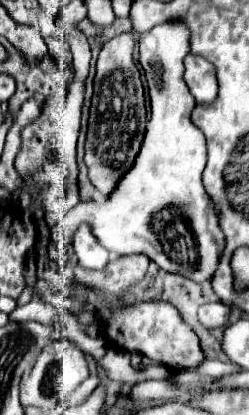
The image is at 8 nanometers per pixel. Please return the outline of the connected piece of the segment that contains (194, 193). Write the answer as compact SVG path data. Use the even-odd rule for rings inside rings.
M171 21L171 23L163 23L163 25L159 25L159 27L153 27L151 31L147 31L147 33L143 33L141 35L141 39L139 39L139 45L141 45L141 55L139 55L139 63L141 63L141 67L145 69L145 77L147 77L147 85L149 85L149 99L151 99L151 121L147 123L147 133L145 133L145 139L143 139L143 147L141 147L141 151L139 151L139 155L137 155L137 159L135 159L135 167L131 167L131 171L123 177L123 183L119 183L119 187L111 193L111 197L107 197L105 201L85 201L85 203L79 203L79 205L75 205L61 221L59 221L59 235L61 235L61 249L67 253L69 249L71 249L71 239L73 239L73 231L75 231L75 227L79 225L79 223L89 223L91 227L93 227L93 233L95 233L95 237L99 239L99 243L103 245L103 247L107 247L107 251L113 255L113 257L119 257L119 255L131 255L131 253L145 253L151 261L155 261L163 271L169 271L169 273L179 273L179 275L183 275L183 277L187 277L187 279L193 279L195 283L203 283L203 281L209 281L213 275L215 275L215 269L217 269L217 265L219 265L219 255L223 253L223 247L225 247L225 237L223 237L223 231L221 231L221 227L219 227L219 217L217 217L217 213L215 213L215 207L213 207L213 201L209 199L209 195L205 193L205 189L203 189L203 183L201 183L201 173L203 173L203 169L205 169L205 161L207 161L207 153L205 153L205 139L203 139L203 133L199 131L199 129L195 129L195 125L191 123L191 111L193 111L193 107L195 107L195 99L193 99L193 95L189 93L189 89L187 89L187 85L185 85L185 81L183 81L183 71L185 71L185 67L183 67L183 59L185 59L185 55L189 53L189 29L181 23L181 21ZM163 209L175 209L177 213L173 213L173 219L171 219L171 223L169 225L163 225L165 221L161 219L161 211ZM179 219L181 219L181 223L185 223L187 225L187 229L189 229L189 233L191 233L191 239L187 239L187 237L183 237L181 233L177 233L175 235L175 231L177 231L177 223L179 223ZM163 227L175 227L175 231L167 231L167 229L163 229Z

